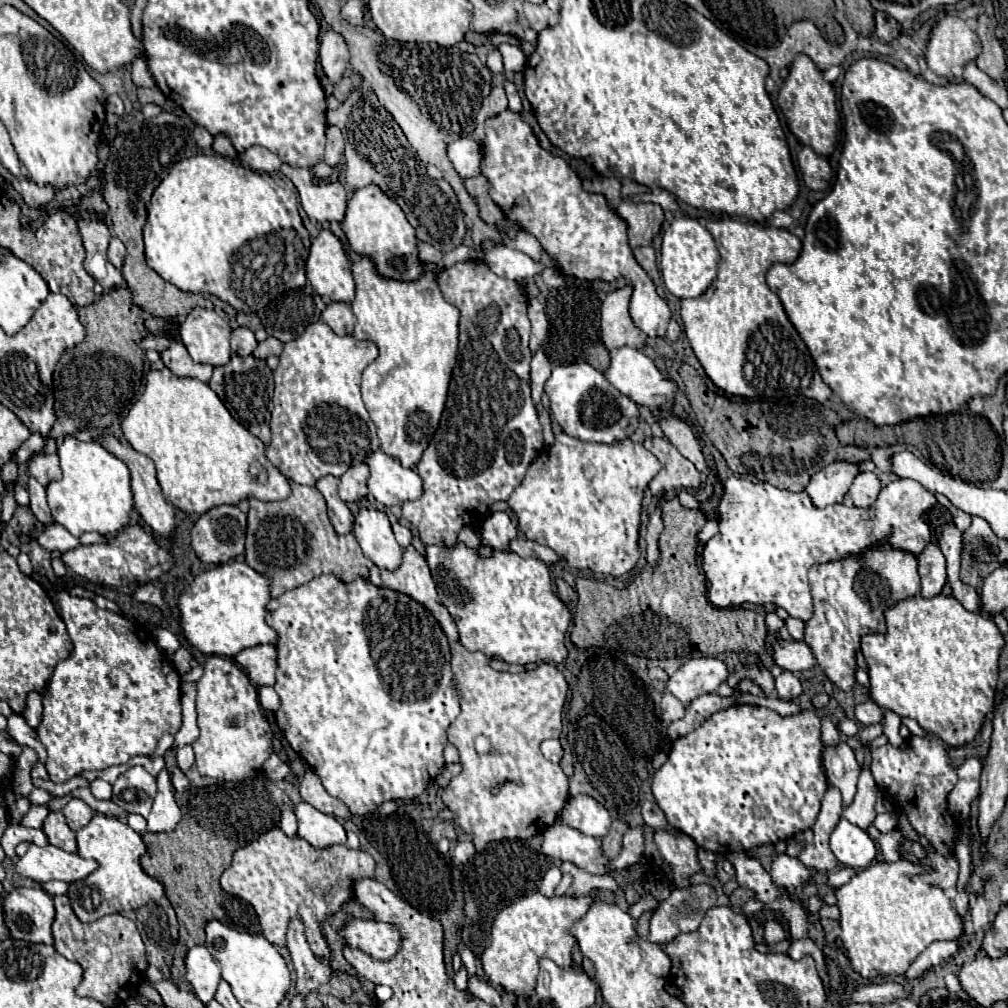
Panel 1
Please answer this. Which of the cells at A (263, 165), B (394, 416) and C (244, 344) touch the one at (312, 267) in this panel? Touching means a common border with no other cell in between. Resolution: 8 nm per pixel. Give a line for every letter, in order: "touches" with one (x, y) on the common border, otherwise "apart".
A: apart
B: touches (353, 281)
C: apart

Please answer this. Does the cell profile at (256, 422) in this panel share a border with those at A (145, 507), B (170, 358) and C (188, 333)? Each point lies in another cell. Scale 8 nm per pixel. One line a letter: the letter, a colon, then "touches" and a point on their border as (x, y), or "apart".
A: apart
B: touches (211, 374)
C: touches (224, 363)

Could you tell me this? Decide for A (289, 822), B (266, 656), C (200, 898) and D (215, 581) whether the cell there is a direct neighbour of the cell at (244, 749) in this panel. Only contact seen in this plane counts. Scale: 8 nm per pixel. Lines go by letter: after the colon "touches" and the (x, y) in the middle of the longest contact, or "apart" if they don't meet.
A: apart
B: touches (244, 672)
C: touches (235, 781)
D: touches (220, 656)

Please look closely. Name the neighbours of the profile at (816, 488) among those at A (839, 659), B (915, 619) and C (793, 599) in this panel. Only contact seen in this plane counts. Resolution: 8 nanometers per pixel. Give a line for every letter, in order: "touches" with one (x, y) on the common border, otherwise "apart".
A: apart
B: apart
C: touches (816, 505)

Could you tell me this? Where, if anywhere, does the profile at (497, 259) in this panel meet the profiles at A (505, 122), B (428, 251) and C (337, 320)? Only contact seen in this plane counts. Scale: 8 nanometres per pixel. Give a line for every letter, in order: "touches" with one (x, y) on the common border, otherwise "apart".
A: touches (554, 257)
B: apart
C: apart

